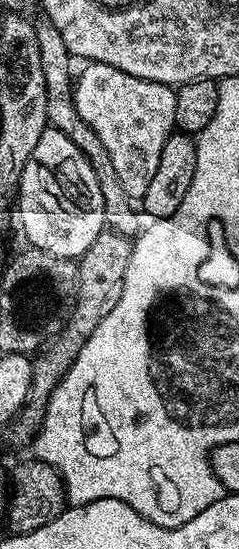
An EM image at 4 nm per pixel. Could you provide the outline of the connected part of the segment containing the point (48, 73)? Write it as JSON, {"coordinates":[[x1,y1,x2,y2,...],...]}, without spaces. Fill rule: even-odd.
{"coordinates":[[48,21,36,24,35,41,39,41,39,61,43,64,43,82,47,84,49,127,52,130,63,132,71,141,71,145,75,145,75,149,79,149,79,153,83,153,87,157,91,169,95,169,95,181,99,181,99,189,103,193,106,228,118,231,121,235,136,236,143,227,142,216,139,214,134,200,130,199,127,193,123,193,123,185,119,185,119,173,115,173,115,164,112,163,111,156,107,154,103,141,99,141,95,129,91,129,91,125,87,125,87,121,83,121,83,117,79,117,79,109,73,100,75,71,69,68,71,56,67,44,63,42,59,29,55,29,55,25,51,25]]}

